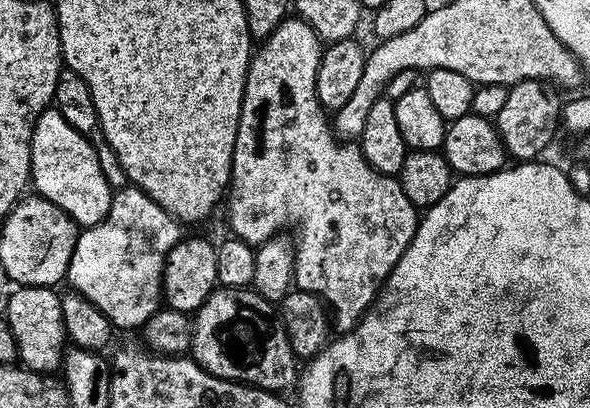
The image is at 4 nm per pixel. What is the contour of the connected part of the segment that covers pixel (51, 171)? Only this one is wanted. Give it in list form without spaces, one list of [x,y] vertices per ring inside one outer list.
[[[54,107],[44,109],[33,127],[30,184],[33,189],[35,185],[34,192],[38,196],[49,199],[49,203],[61,207],[61,211],[68,213],[80,227],[101,223],[113,200],[111,184],[101,171],[101,163],[97,163],[97,151],[91,146],[89,139],[85,135],[81,135],[81,131],[77,131],[73,127],[69,127],[69,123],[65,123],[65,115],[61,115]]]

